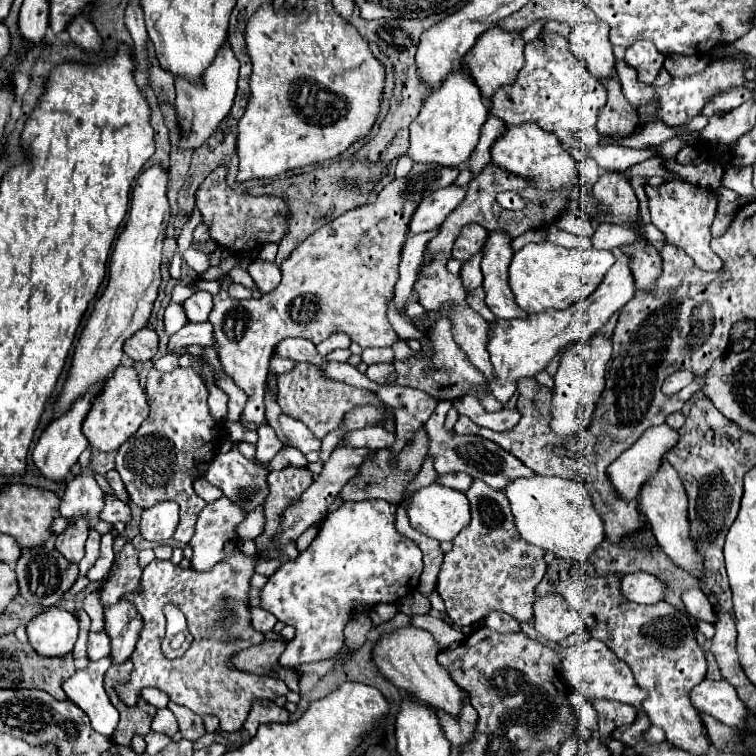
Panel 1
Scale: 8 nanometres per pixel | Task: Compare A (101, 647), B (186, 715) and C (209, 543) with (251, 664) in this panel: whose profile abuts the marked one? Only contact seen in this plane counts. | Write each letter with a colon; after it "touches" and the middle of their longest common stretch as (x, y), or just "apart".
A: apart
B: apart
C: apart

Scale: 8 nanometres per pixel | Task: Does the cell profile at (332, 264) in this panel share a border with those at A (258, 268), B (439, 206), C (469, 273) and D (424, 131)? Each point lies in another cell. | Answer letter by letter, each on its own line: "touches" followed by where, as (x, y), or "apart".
A: touches (277, 283)
B: touches (420, 202)
C: apart
D: touches (436, 164)

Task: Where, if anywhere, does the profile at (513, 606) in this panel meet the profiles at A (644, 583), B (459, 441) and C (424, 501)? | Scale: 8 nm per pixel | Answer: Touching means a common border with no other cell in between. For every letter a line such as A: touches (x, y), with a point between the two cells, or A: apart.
A: apart
B: touches (487, 484)
C: touches (469, 515)

